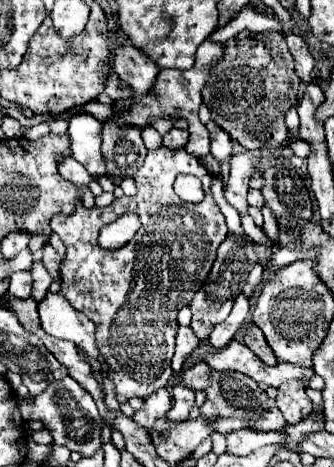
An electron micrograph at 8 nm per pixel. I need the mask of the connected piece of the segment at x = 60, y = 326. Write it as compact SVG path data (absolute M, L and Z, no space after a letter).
M46 292L46 296L40 300L38 314L42 320L42 328L48 334L78 344L80 348L84 348L86 354L90 354L92 358L96 358L102 364L106 396L114 396L112 382L106 376L108 366L100 360L100 354L96 352L94 324L88 320L88 316L84 316L82 312L72 308L72 304L62 294L54 294L54 292Z

